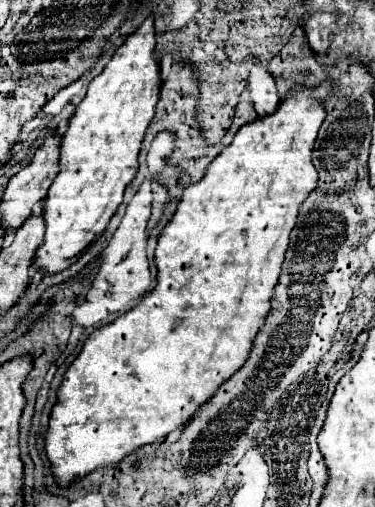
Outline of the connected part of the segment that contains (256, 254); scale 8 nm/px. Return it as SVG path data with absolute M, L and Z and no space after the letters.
M325 83L325 85L317 87L317 89L295 87L291 91L291 95L277 107L277 111L273 115L261 117L261 119L241 127L237 131L233 143L229 147L225 147L223 153L217 155L211 161L211 165L207 167L203 179L199 183L195 183L195 185L185 187L183 197L181 197L181 201L177 205L177 211L173 213L173 217L163 227L163 231L161 231L161 235L157 239L157 249L155 249L157 283L155 283L155 287L131 311L127 311L125 315L119 315L113 323L107 323L107 325L99 327L97 331L93 331L89 335L89 339L85 341L81 353L75 357L75 361L71 363L71 367L63 375L63 383L61 383L61 387L57 391L57 403L51 409L49 429L45 433L45 455L47 455L49 463L51 463L51 473L53 473L55 483L59 487L69 487L77 479L83 479L85 475L93 473L99 467L115 467L117 463L121 463L127 455L135 453L137 449L141 449L145 445L151 445L151 443L157 443L157 441L165 439L171 431L175 431L177 427L187 425L199 413L199 409L205 403L211 401L215 391L225 381L229 381L233 373L237 373L245 365L245 361L249 359L251 347L255 343L255 337L261 331L261 327L265 325L265 319L267 319L267 315L271 311L273 287L279 281L279 271L281 271L283 255L285 255L285 251L289 247L291 229L297 223L299 205L317 187L317 171L315 171L315 167L311 163L311 151L313 151L313 143L317 139L317 131L319 131L319 127L321 127L321 123L325 119L323 99L327 97L329 91L331 91L331 83Z

